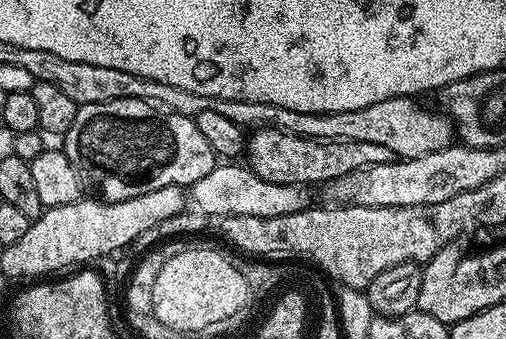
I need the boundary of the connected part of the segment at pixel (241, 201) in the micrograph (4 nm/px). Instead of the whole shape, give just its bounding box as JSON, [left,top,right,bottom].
[190,163,309,219]

